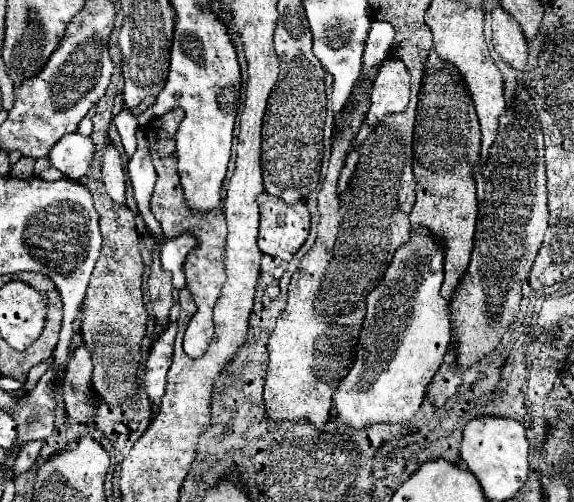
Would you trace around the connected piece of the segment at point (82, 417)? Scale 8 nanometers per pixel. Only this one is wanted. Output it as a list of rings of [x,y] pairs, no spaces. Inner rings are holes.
[[[76,334],[76,346],[72,350],[72,358],[66,366],[66,376],[62,382],[62,396],[64,396],[64,406],[68,416],[74,422],[88,422],[96,414],[92,402],[90,402],[90,392],[92,392],[92,360],[86,344],[82,342],[82,336]]]

